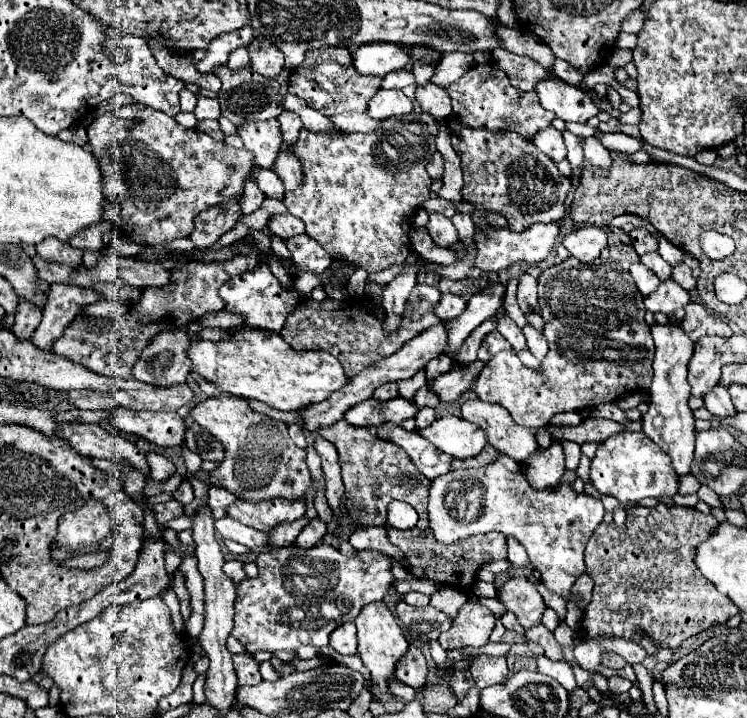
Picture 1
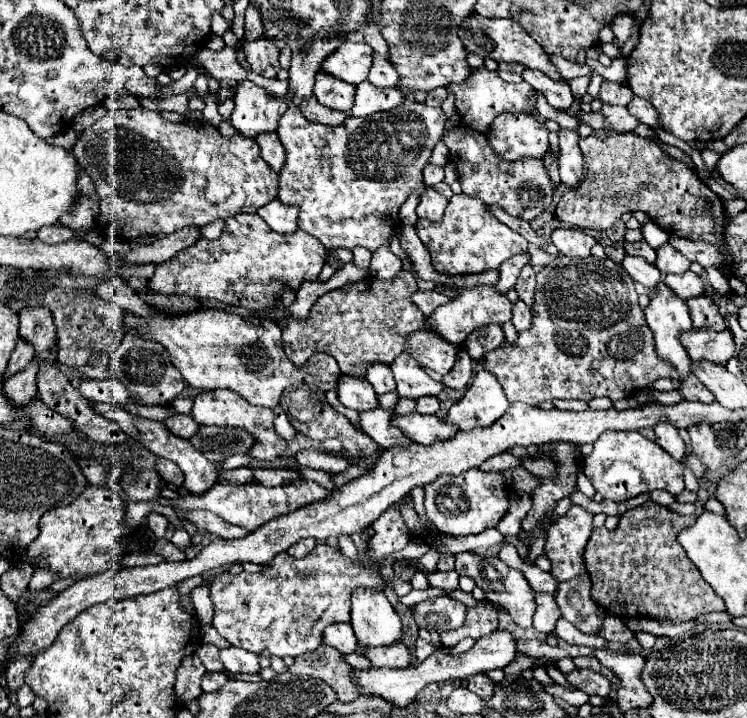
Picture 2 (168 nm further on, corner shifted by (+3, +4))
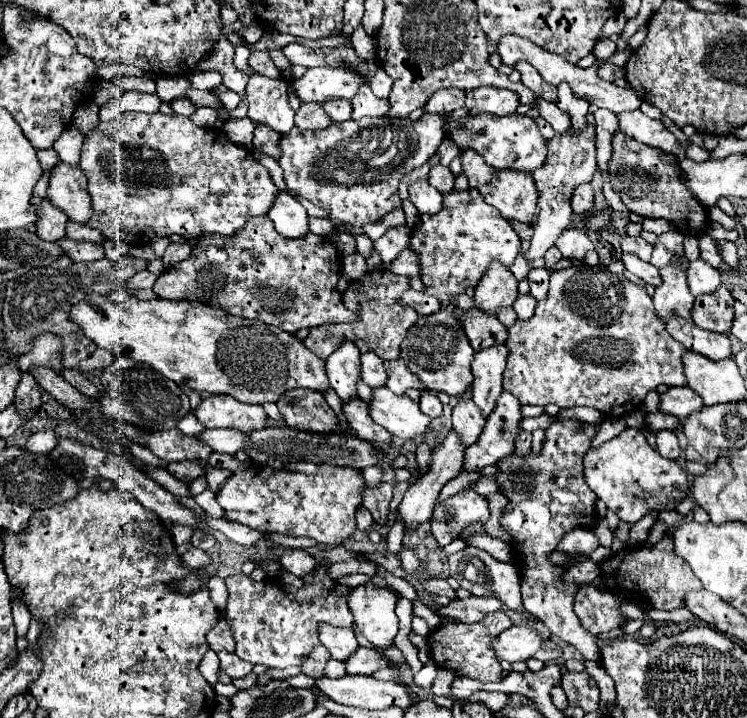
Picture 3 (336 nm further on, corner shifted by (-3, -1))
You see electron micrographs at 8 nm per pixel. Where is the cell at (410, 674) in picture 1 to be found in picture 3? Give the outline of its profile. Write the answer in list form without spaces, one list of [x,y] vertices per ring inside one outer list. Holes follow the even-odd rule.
[[[360,647],[354,657],[346,659],[346,671],[350,675],[372,675],[380,669],[390,669],[392,661],[374,647]]]

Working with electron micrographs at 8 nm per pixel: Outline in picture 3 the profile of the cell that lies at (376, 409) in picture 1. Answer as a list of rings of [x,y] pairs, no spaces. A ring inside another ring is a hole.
[[[342,343],[328,359],[326,373],[332,389],[340,395],[340,399],[352,401],[356,395],[356,385],[360,381],[360,351],[354,343]]]

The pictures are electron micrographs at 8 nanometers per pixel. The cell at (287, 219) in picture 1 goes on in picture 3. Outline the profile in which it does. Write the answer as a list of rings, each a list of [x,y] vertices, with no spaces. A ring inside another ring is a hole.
[[[290,193],[278,195],[278,201],[272,205],[268,217],[272,219],[276,231],[286,239],[298,239],[310,231],[306,209]]]

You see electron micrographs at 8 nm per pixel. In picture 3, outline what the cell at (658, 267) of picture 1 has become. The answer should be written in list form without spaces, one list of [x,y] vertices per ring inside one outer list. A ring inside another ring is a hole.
[[[624,235],[622,237],[622,251],[638,255],[642,261],[650,261],[650,257],[652,257],[652,245],[648,241],[644,241],[642,237]]]

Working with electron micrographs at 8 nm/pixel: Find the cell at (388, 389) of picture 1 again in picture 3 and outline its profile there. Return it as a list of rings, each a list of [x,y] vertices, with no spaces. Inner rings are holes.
[[[364,353],[360,361],[362,361],[362,381],[372,389],[384,387],[388,381],[388,373],[384,369],[382,359],[376,353]]]

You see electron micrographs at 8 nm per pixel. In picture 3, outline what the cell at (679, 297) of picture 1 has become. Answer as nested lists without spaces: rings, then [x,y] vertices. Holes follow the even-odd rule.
[[[692,261],[686,269],[686,275],[688,275],[688,287],[690,287],[690,293],[694,297],[698,295],[706,295],[706,293],[714,293],[720,285],[720,275],[714,267],[710,267],[708,263],[704,261]]]

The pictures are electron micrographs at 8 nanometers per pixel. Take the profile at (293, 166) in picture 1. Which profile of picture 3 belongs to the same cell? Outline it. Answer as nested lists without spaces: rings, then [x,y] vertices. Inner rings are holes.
[[[256,125],[256,129],[254,129],[254,147],[278,161],[280,155],[282,155],[282,149],[278,145],[280,137],[282,135],[274,133],[274,129],[266,129],[266,125]]]

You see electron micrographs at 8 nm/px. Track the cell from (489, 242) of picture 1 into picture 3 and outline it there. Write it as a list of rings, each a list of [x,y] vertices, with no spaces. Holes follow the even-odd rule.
[[[476,189],[452,191],[444,195],[440,213],[420,215],[410,245],[420,253],[426,293],[434,295],[442,305],[448,305],[450,297],[464,293],[466,287],[474,287],[492,261],[500,261],[510,269],[522,249],[520,237],[510,223]]]

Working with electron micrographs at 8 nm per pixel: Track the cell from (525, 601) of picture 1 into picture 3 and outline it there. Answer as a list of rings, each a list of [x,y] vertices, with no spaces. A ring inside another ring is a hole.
[[[466,547],[464,551],[460,551],[456,555],[450,555],[448,561],[450,561],[450,575],[454,579],[458,579],[458,583],[466,591],[470,591],[476,597],[496,597],[496,599],[500,599],[508,609],[518,611],[522,617],[526,617],[528,625],[534,625],[538,621],[532,613],[528,613],[524,609],[522,595],[520,595],[520,581],[522,581],[522,577],[518,573],[516,565],[496,561],[488,551],[482,551],[482,549],[476,549],[476,547]]]

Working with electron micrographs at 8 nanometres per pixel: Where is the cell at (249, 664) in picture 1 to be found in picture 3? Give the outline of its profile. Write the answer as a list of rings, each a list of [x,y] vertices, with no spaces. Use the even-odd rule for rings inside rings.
[[[222,651],[222,653],[218,653],[218,657],[220,657],[220,669],[222,669],[224,673],[228,673],[232,679],[234,679],[234,677],[244,677],[244,675],[248,675],[248,673],[252,671],[252,667],[254,667],[254,665],[250,665],[248,661],[238,659],[236,653]]]

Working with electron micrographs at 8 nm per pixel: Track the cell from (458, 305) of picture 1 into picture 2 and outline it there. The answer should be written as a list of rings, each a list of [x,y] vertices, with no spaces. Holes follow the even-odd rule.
[[[418,290],[418,292],[412,294],[412,302],[414,302],[414,304],[422,310],[422,314],[428,318],[438,306],[448,304],[450,298],[448,298],[446,294],[440,294],[440,292],[422,292],[422,290]]]

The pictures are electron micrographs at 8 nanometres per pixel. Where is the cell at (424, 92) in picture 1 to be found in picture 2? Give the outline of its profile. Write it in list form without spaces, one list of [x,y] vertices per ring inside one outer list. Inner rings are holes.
[[[434,88],[432,92],[428,92],[426,96],[426,104],[428,106],[442,106],[442,102],[446,100],[446,88]]]

